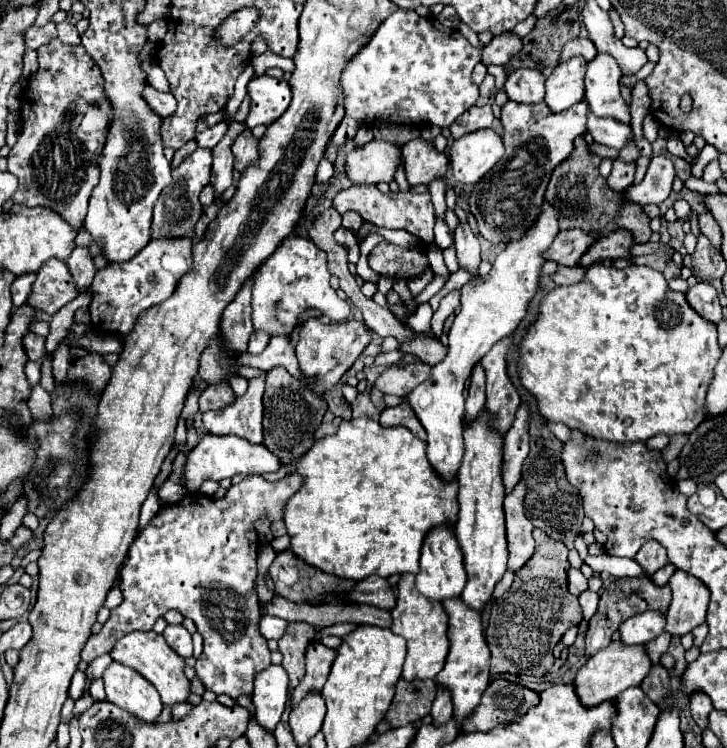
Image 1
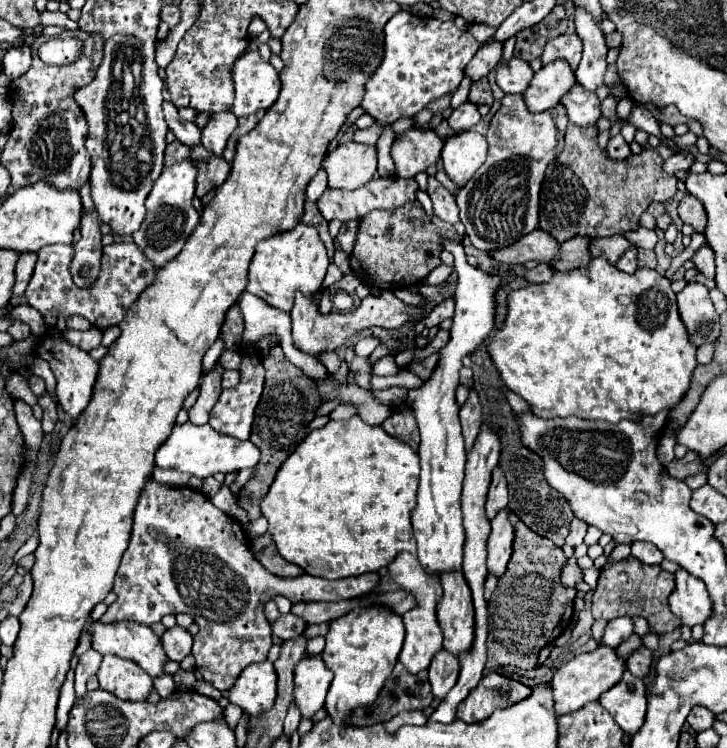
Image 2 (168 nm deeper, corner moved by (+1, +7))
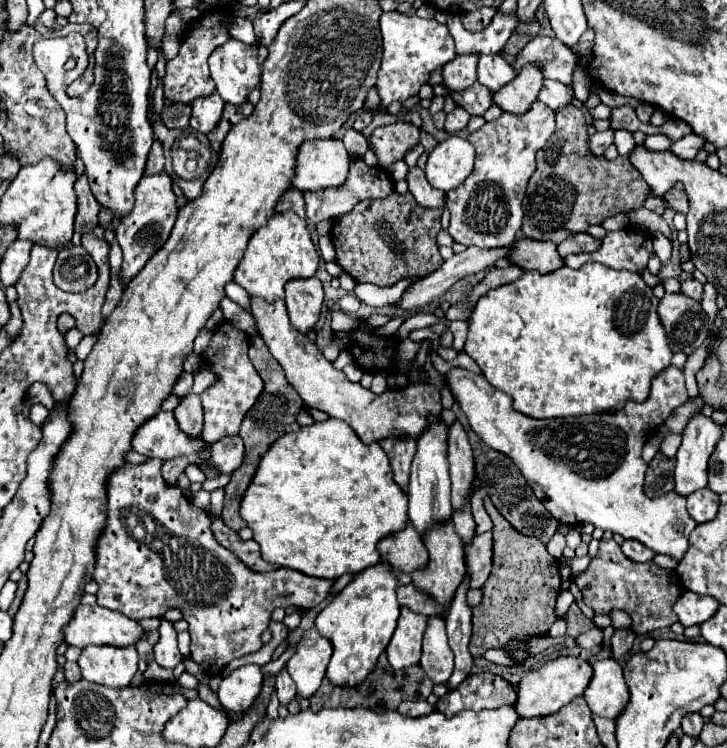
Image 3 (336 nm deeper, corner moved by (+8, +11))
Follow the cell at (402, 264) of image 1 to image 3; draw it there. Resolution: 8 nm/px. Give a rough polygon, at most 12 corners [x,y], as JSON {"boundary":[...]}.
{"boundary":[[362,200],[332,228],[336,262],[392,286],[442,266],[440,210]]}

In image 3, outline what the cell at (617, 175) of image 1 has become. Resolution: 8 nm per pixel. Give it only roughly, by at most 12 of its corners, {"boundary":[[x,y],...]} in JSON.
{"boundary":[[614,130],[590,136],[590,150],[602,156],[614,144]]}

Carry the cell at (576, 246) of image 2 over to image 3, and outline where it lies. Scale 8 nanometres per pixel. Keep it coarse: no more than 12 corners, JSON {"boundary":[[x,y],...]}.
{"boundary":[[520,238],[508,258],[542,274],[564,266],[554,242]]}

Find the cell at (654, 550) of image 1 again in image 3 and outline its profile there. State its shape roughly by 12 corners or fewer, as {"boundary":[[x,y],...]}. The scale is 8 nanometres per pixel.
{"boundary":[[626,540],[622,552],[634,562],[650,562],[654,550]]}

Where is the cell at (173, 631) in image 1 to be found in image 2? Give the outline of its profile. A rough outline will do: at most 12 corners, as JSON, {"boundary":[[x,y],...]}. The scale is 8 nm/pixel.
{"boundary":[[173,626],[161,636],[163,650],[173,662],[191,652],[193,638]]}

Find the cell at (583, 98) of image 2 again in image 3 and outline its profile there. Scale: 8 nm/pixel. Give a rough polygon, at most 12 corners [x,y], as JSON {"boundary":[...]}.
{"boundary":[[544,80],[538,100],[552,110],[574,102],[572,86]]}

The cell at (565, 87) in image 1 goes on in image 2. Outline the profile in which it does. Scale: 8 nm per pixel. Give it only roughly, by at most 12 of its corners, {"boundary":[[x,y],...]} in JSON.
{"boundary":[[565,60],[535,72],[523,100],[529,112],[559,104],[575,84]]}

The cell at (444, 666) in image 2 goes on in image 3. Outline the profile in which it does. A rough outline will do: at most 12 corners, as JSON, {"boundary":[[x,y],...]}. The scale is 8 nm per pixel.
{"boundary":[[428,618],[420,666],[434,684],[452,676],[444,620]]}

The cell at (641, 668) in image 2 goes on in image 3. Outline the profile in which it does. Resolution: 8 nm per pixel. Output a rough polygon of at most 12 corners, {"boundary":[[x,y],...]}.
{"boundary":[[618,628],[612,636],[614,660],[632,652],[634,632]]}

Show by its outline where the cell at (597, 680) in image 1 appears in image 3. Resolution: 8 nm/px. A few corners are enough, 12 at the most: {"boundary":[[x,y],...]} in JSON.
{"boundary":[[560,656],[518,684],[522,718],[548,716],[582,696],[592,666]]}

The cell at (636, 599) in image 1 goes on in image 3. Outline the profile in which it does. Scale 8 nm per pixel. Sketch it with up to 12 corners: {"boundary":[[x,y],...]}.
{"boundary":[[614,540],[576,578],[596,614],[624,610],[636,632],[672,626],[674,570],[634,564]]}

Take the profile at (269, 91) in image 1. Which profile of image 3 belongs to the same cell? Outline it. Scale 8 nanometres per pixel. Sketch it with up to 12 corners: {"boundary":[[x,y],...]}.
{"boundary":[[236,38],[208,58],[216,92],[244,104],[260,84],[258,46]]}

